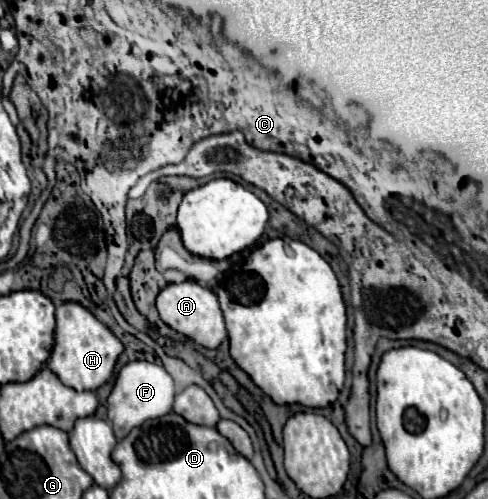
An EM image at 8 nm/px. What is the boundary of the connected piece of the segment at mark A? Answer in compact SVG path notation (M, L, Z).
M184 281L184 283L170 283L160 291L156 297L156 309L160 311L160 319L170 325L174 331L190 337L202 347L216 349L226 339L226 325L224 315L220 311L218 299L212 289L200 287L196 281Z

